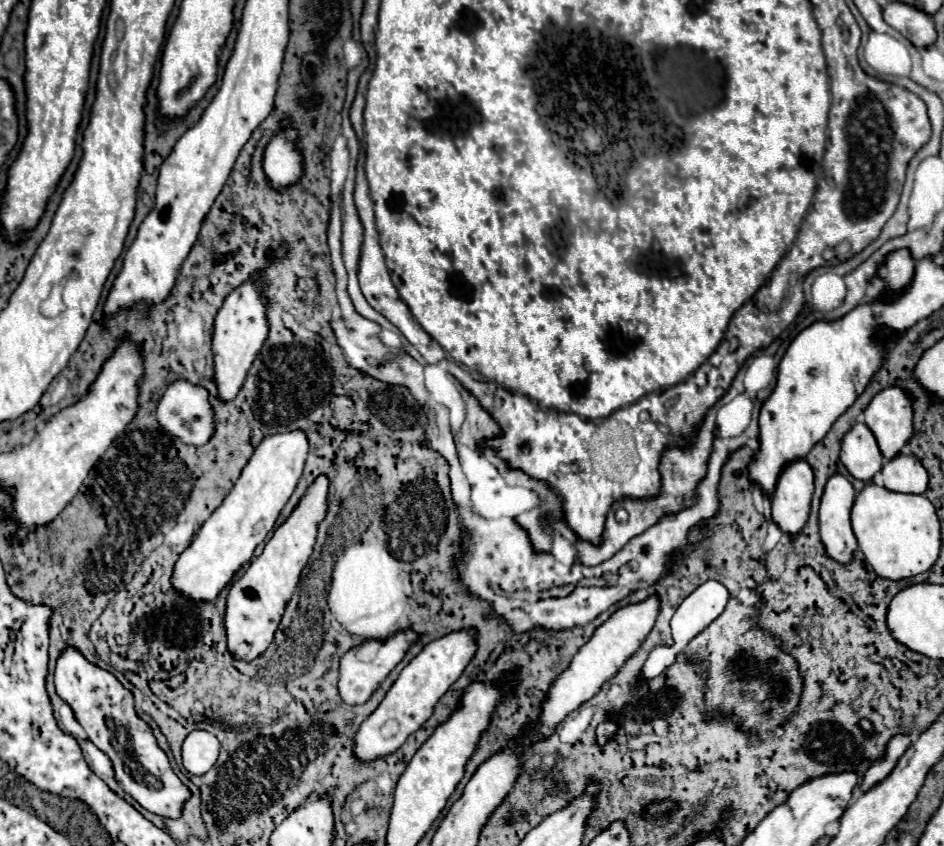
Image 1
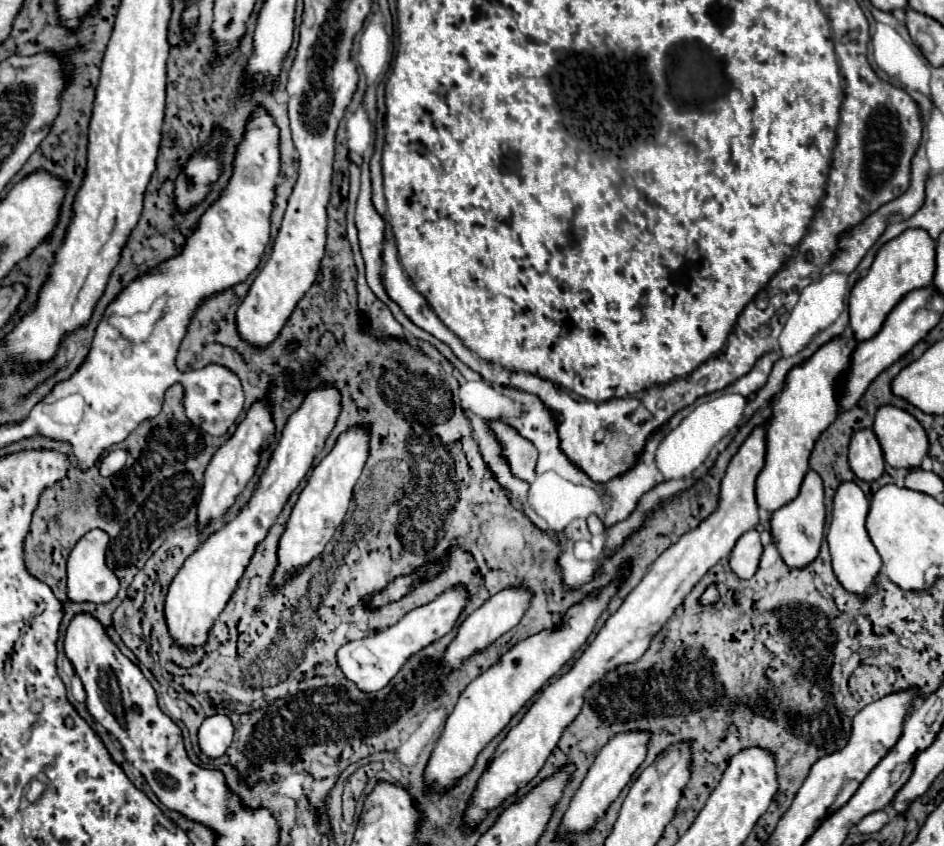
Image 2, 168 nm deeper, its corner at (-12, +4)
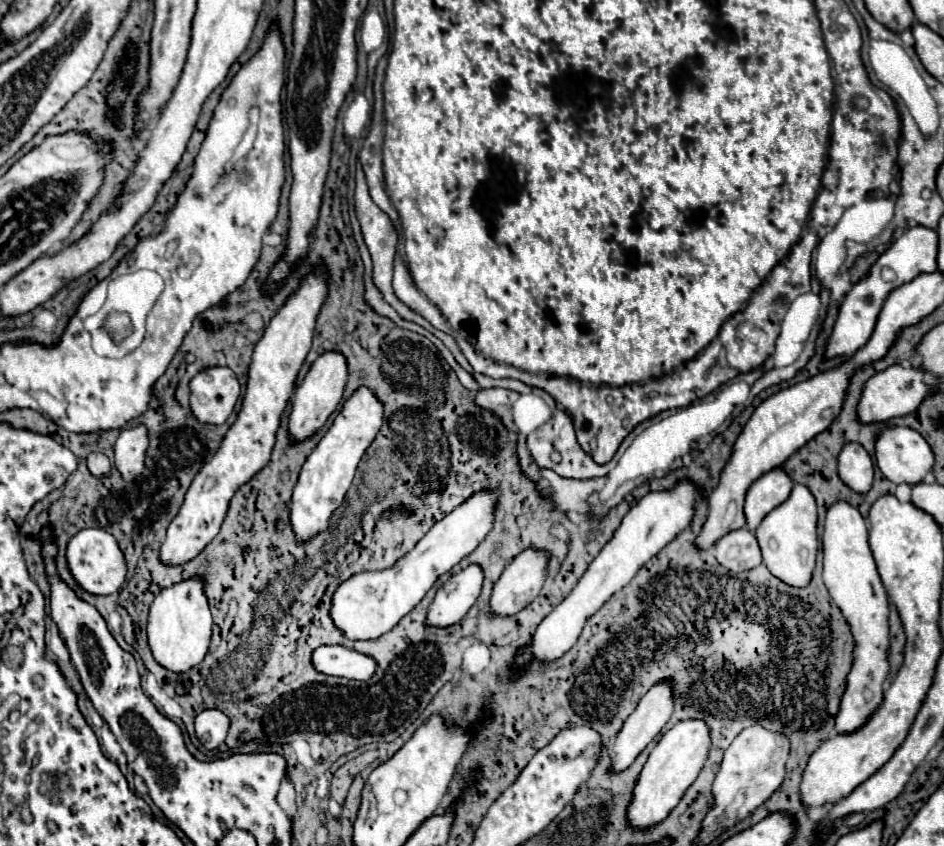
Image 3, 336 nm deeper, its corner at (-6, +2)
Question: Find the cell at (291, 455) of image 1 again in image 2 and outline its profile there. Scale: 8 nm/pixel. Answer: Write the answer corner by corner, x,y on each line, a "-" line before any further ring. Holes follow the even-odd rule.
324,385
324,389
312,389
308,397
304,397
304,405
288,419
282,439
272,453
272,459
264,473
260,475
260,483
248,501
248,505
224,525
218,533
214,533
200,549
196,549
182,565
178,575
172,579
166,603
164,603
164,617
170,631
172,641
190,651
196,647
206,645
208,633
216,623
216,617
226,607
230,595
234,593
250,557
254,555
256,545
266,537
268,529
280,515
284,503
288,501
290,493
298,487
298,483
306,477
308,469
312,467
314,455
318,455
324,447
328,433
334,429
334,423
340,415
340,391
332,389
332,385

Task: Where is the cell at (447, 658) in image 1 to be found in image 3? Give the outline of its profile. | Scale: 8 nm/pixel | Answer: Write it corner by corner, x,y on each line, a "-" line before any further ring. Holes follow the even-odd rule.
540,549
522,551
500,575
492,589
490,611
498,617
510,617
528,607
540,593
546,577
548,557

